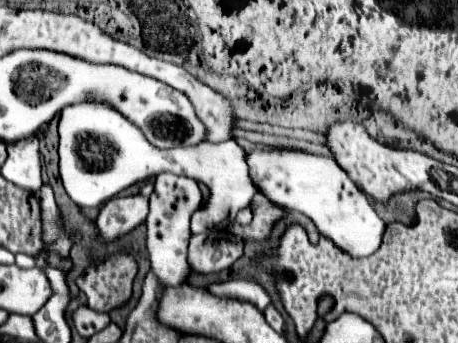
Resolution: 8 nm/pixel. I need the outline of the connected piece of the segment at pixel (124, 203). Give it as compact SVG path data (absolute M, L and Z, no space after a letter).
M143 194L119 196L107 202L97 216L97 228L103 240L115 240L145 222L149 214L149 198Z

